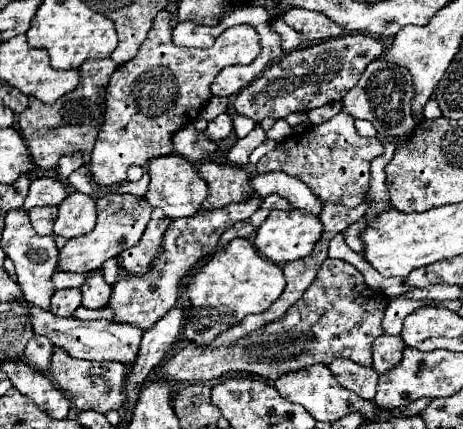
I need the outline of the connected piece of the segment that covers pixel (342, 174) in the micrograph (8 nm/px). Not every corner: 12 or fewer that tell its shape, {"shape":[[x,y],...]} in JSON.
{"shape":[[340,112],[280,141],[256,167],[356,207],[370,189],[376,137]]}

